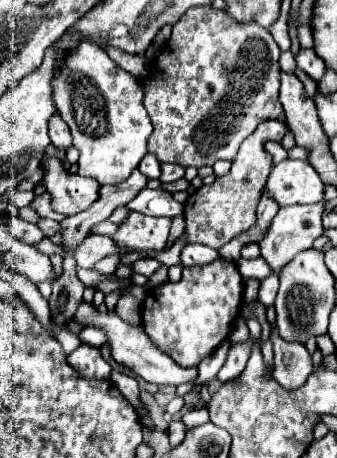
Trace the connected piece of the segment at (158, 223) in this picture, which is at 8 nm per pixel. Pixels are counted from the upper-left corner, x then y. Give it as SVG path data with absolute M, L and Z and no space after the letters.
M131 210L111 240L119 252L163 250L169 240L169 228L171 218L155 218Z

